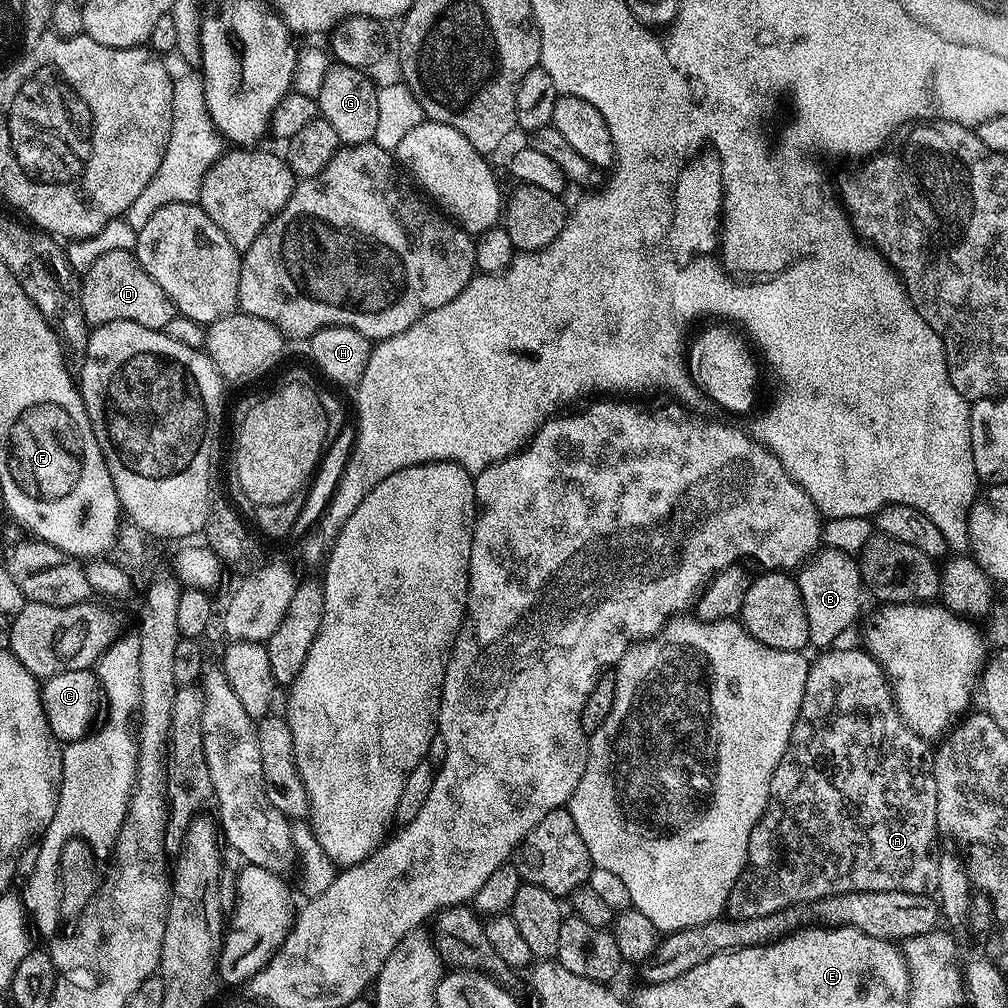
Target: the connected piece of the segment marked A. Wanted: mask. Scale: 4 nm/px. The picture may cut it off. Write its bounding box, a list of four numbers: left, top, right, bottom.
[727,647,938,920]

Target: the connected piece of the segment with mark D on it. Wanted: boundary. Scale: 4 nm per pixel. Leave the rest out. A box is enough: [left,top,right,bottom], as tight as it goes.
[78,250,178,330]

